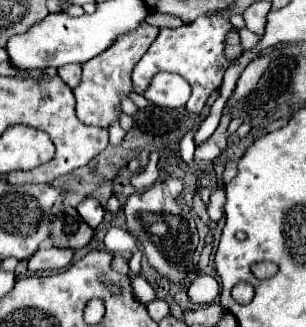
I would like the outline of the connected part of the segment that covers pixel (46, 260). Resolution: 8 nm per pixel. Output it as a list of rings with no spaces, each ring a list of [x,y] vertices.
[[[40,248],[36,250],[36,254],[28,260],[28,270],[30,272],[38,272],[38,270],[60,270],[66,268],[72,260],[72,250],[70,248]]]

